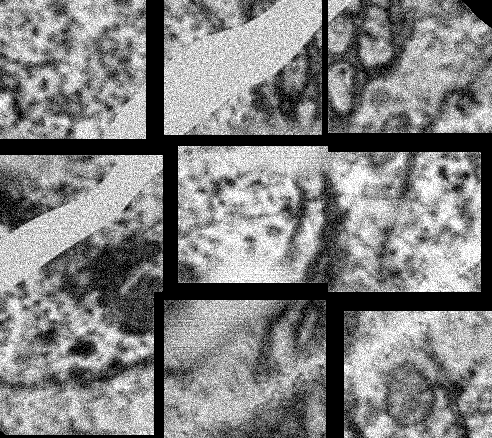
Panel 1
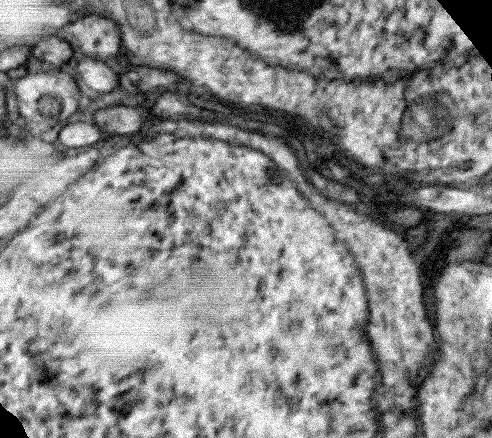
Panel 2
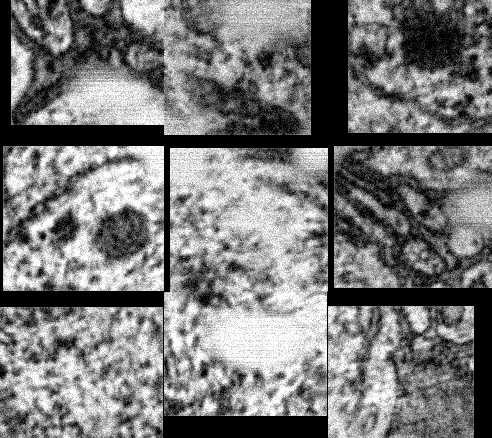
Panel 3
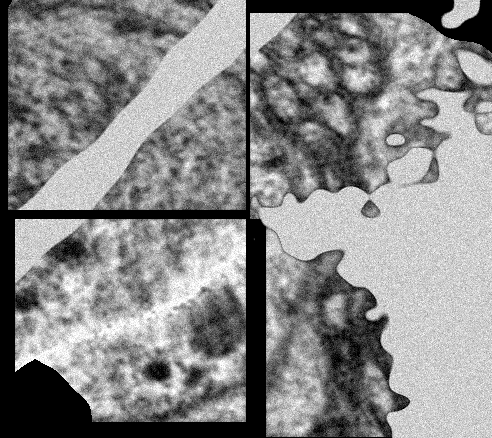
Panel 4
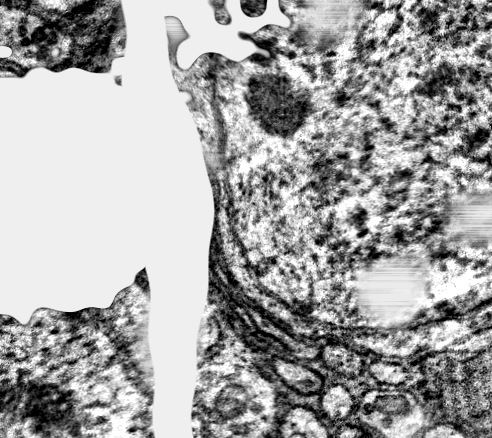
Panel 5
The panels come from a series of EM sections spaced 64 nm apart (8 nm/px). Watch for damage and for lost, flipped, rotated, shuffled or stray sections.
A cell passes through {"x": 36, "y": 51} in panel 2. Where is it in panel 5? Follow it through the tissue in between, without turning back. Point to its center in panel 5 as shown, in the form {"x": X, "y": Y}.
{"x": 350, "y": 435}

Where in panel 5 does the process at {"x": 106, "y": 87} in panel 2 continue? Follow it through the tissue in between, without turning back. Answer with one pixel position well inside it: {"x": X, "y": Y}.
{"x": 338, "y": 402}

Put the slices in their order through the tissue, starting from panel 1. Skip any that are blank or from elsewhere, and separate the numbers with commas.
1, 4, 5, 3, 2

